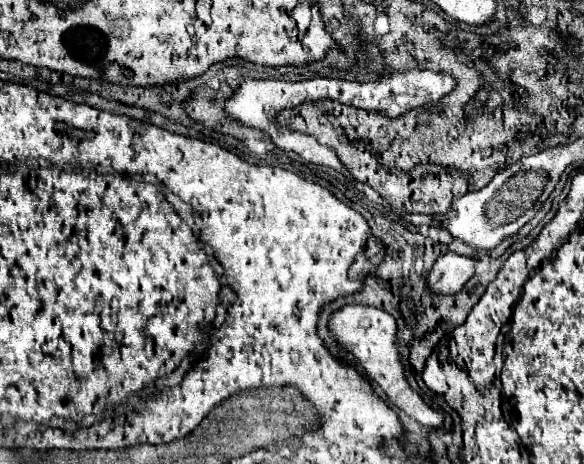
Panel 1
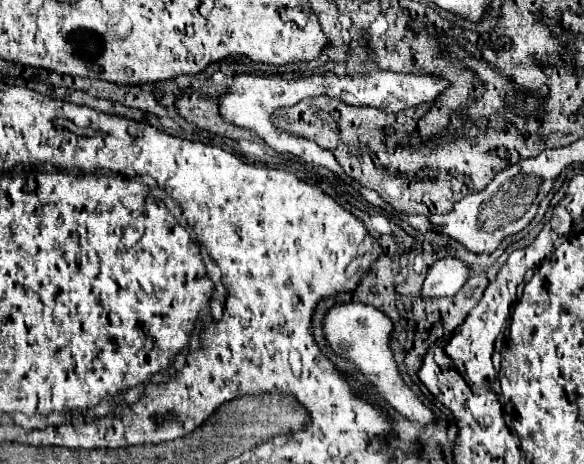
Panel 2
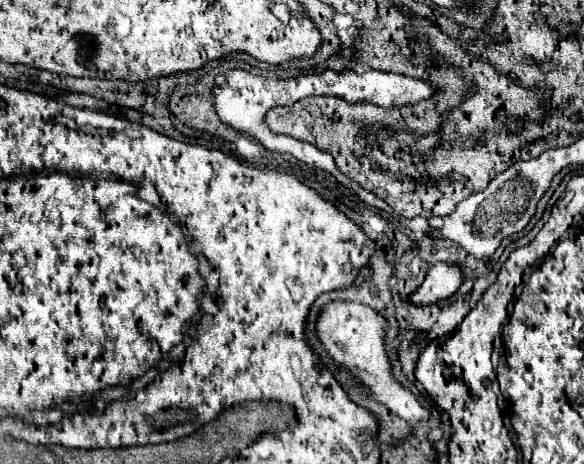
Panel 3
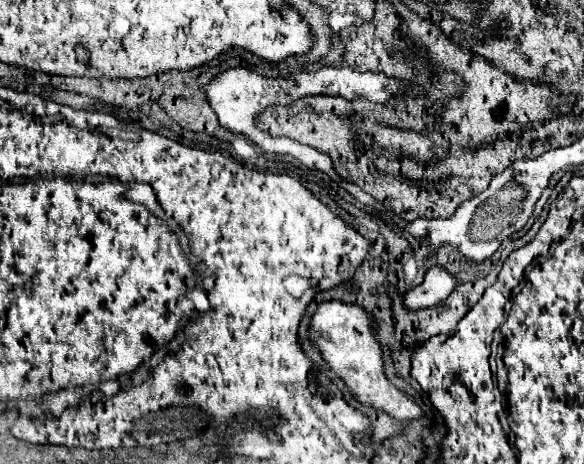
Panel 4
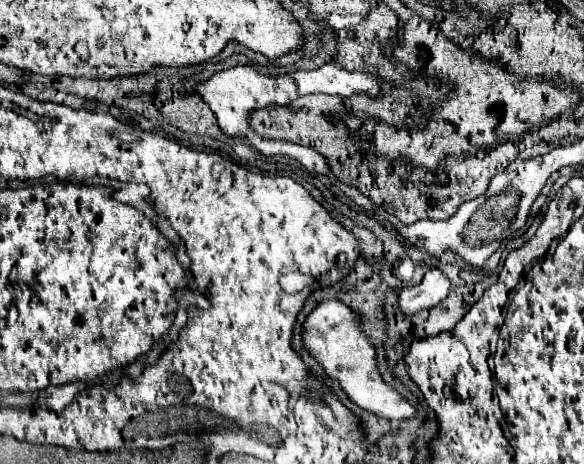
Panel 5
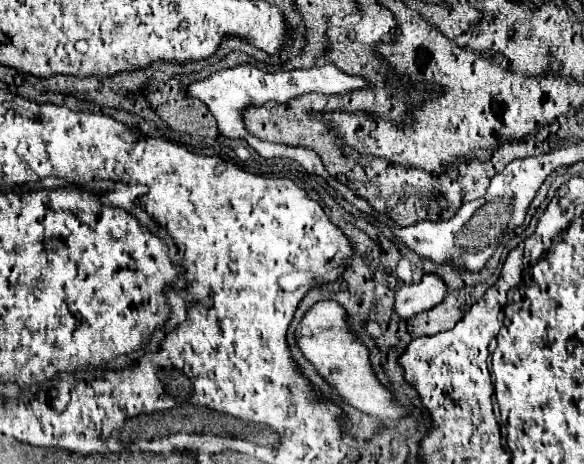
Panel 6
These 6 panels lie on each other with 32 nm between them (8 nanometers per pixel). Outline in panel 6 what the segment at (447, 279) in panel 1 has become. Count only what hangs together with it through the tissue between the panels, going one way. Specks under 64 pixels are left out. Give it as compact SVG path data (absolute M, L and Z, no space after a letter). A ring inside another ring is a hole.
M424 274L418 284L404 284L396 292L396 314L416 316L428 308L434 308L448 294L448 284L438 274Z

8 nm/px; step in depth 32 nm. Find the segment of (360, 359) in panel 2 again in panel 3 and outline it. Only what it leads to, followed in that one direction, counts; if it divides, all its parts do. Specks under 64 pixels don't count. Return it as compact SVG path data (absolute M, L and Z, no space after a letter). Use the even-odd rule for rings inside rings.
M330 302L322 308L322 314L318 318L318 338L322 346L330 352L330 356L342 364L346 370L350 370L372 394L378 402L382 402L392 414L398 414L400 418L408 422L422 422L430 418L430 412L416 400L416 396L404 388L392 374L392 364L384 346L388 324L386 320L372 310L370 306L356 304L356 302Z

